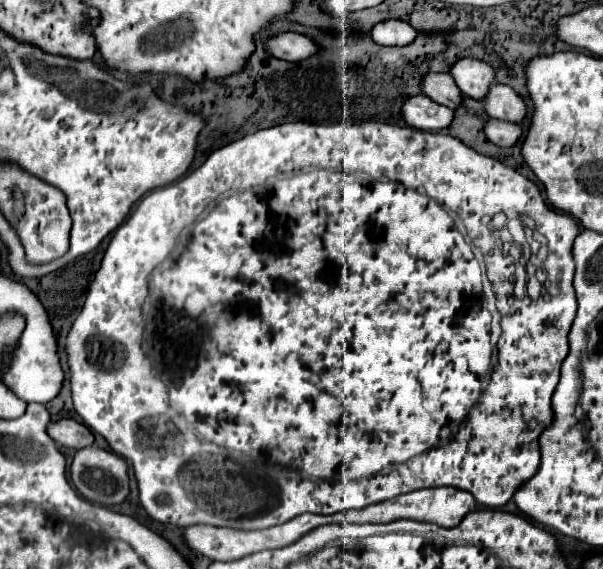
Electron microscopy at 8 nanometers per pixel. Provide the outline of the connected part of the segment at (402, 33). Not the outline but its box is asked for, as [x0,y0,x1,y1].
[372,20,418,46]

